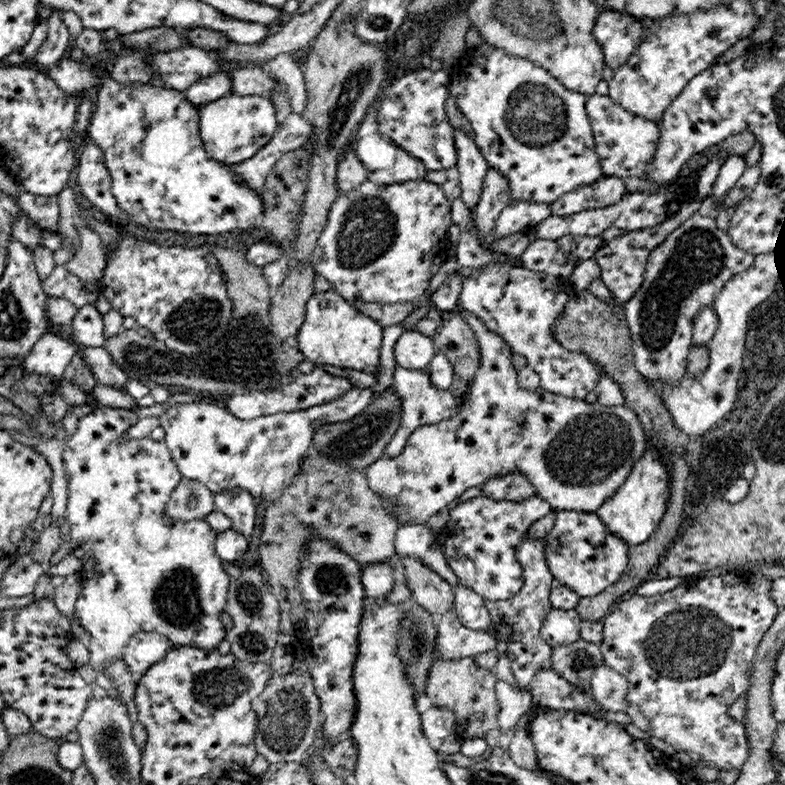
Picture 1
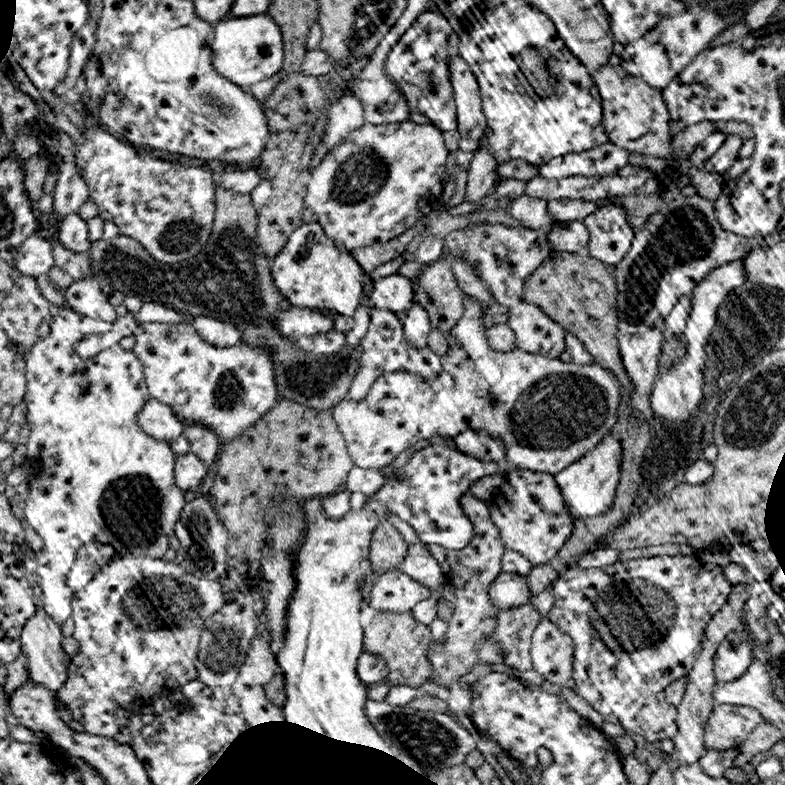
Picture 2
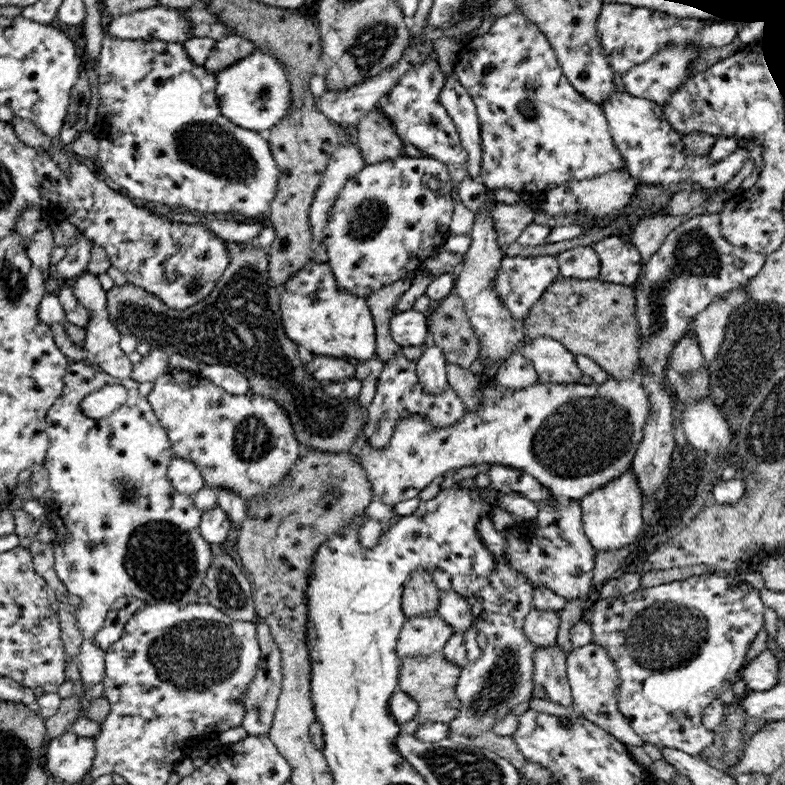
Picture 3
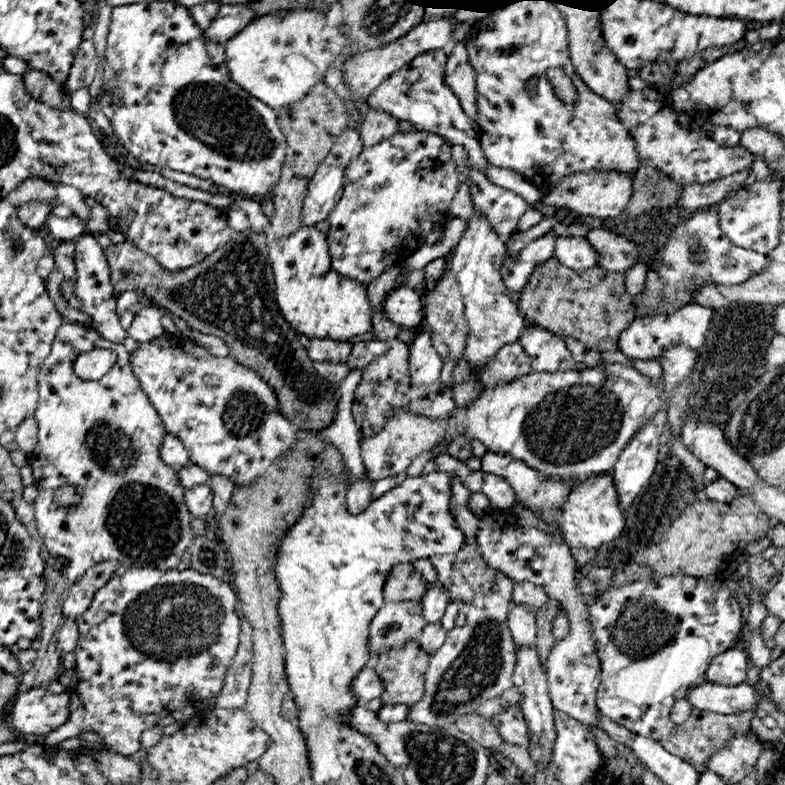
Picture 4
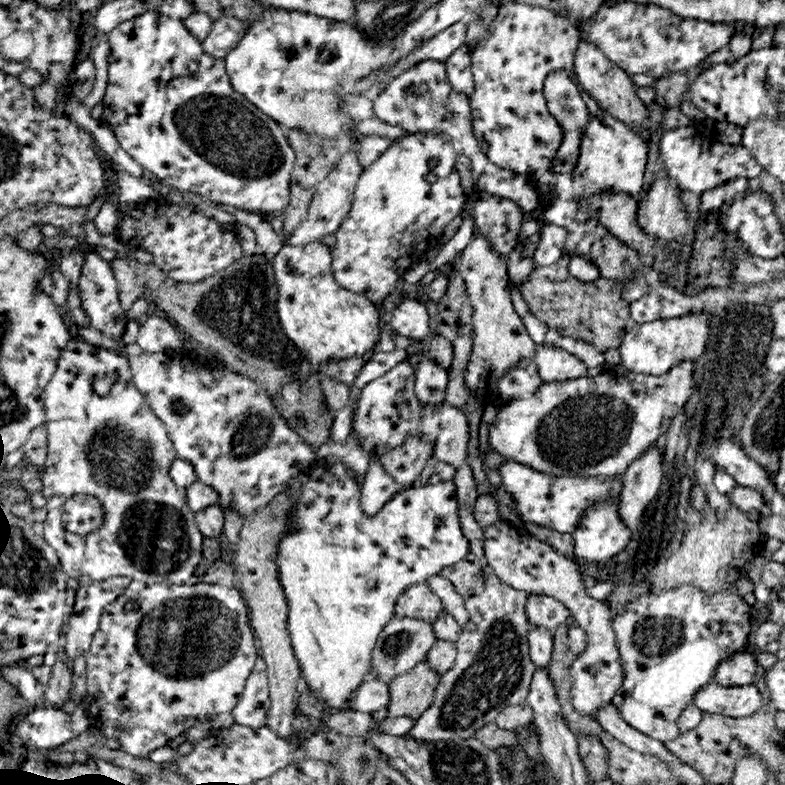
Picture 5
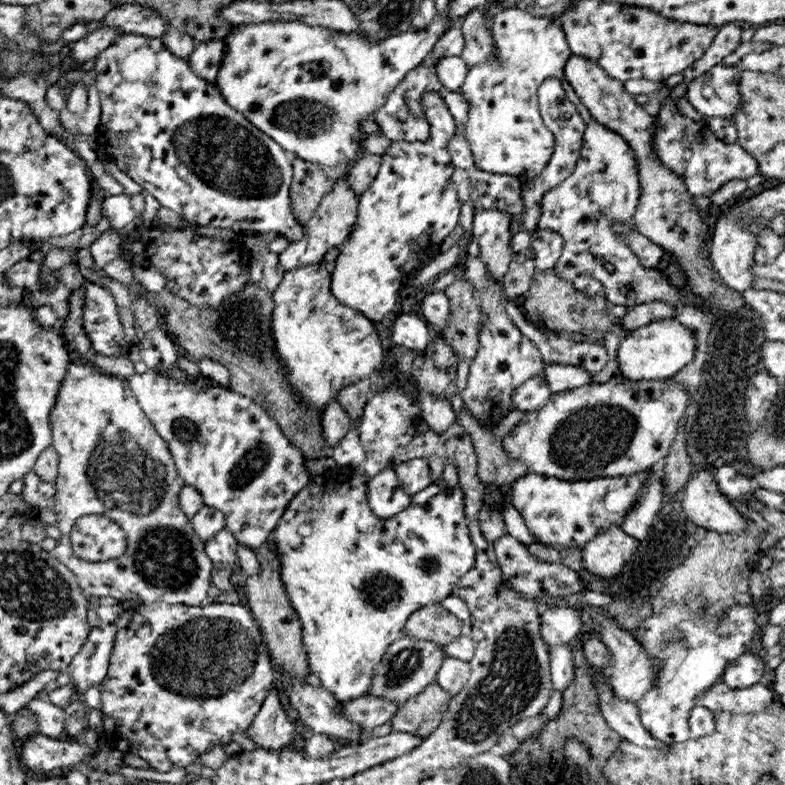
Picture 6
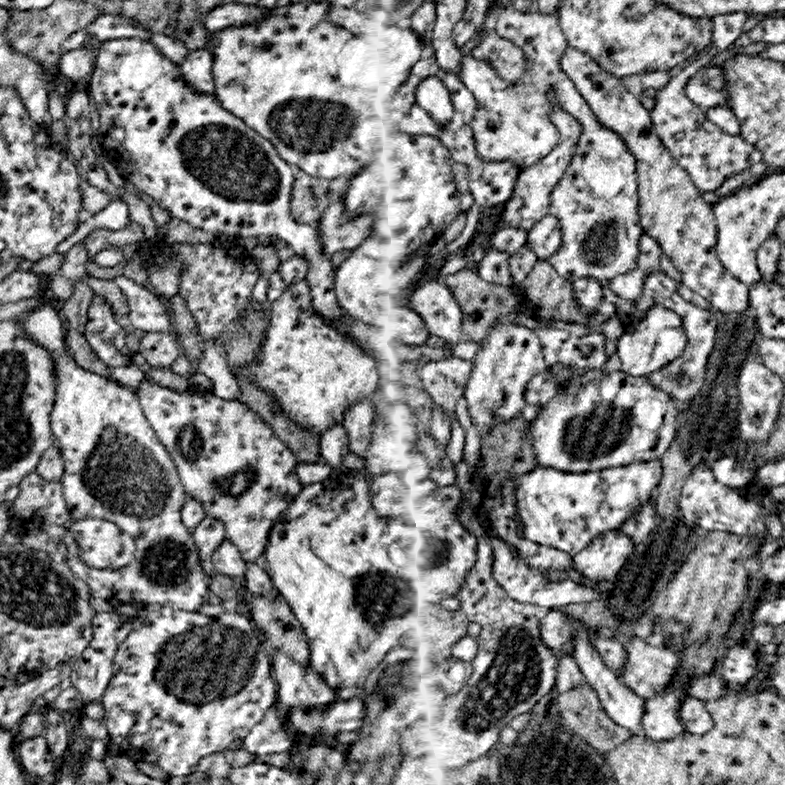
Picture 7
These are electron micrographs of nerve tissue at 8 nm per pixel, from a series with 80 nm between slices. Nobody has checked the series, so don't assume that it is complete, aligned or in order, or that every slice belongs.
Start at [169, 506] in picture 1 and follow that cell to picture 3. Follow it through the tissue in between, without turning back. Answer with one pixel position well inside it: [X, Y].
[189, 479]

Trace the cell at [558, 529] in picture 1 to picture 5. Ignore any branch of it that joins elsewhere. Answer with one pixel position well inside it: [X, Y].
[530, 566]

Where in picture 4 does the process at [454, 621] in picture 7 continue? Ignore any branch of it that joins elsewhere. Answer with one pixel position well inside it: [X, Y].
[405, 585]

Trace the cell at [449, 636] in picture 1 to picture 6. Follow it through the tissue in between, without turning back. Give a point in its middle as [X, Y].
[412, 665]

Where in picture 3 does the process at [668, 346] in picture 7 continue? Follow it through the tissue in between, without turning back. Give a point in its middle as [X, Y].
[709, 325]

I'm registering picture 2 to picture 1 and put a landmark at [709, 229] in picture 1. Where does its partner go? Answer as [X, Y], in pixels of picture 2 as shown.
[700, 206]

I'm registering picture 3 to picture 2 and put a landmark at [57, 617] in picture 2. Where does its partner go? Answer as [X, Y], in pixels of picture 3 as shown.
[90, 672]

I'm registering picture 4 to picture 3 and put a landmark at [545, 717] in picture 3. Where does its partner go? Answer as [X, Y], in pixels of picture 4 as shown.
[517, 702]

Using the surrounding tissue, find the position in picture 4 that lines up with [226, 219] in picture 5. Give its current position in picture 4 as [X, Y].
[223, 206]

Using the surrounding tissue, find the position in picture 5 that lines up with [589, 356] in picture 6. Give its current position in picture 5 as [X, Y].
[587, 350]

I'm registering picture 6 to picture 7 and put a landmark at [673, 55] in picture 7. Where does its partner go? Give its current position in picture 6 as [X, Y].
[673, 61]

